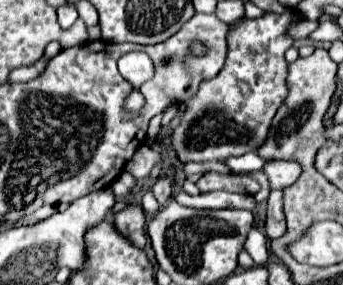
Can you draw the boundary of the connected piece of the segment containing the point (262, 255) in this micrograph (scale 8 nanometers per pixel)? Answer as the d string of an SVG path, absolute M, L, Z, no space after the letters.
M252 228L252 230L248 232L244 250L252 256L252 260L254 260L256 264L264 264L264 262L268 260L268 244L266 244L266 236L264 236L262 232L258 232L256 228Z

